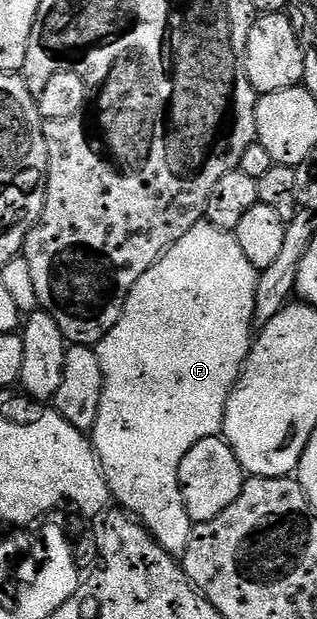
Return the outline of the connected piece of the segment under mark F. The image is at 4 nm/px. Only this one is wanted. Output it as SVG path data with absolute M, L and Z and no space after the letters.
M208 221L197 222L132 288L128 300L124 304L124 312L120 320L116 320L116 328L104 336L97 344L98 359L100 368L104 376L104 388L100 396L100 412L96 416L96 424L92 431L92 441L94 451L98 454L98 459L102 465L102 471L106 477L106 483L110 489L113 501L127 514L138 519L149 534L168 551L169 554L180 556L184 548L188 548L188 536L190 535L191 520L188 516L188 508L184 508L184 496L180 492L180 460L188 456L188 448L192 444L200 444L200 440L205 438L217 438L222 434L224 424L224 412L228 404L228 396L232 388L237 384L239 376L242 375L242 366L246 362L246 357L250 355L252 339L256 334L254 324L254 309L256 308L256 284L258 283L259 271L244 256L240 244L235 240L233 233L229 230L221 230L218 226L212 225Z

